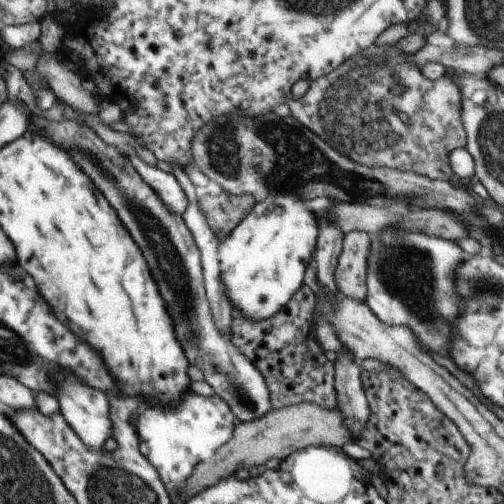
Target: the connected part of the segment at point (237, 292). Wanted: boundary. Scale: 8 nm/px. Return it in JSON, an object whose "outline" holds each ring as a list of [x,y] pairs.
{"outline":[[[285,194],[269,197],[257,203],[249,216],[244,218],[221,242],[219,247],[221,280],[233,305],[235,315],[238,313],[245,319],[254,321],[271,319],[272,316],[285,309],[297,291],[304,286],[307,266],[312,263],[318,247],[320,223],[315,213],[305,208],[303,202],[294,196],[285,196]]]}

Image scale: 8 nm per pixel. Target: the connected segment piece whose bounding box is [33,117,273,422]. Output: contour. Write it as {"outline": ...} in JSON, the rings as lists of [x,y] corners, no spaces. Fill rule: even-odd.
{"outline":[[[41,117],[36,118],[33,124],[48,133],[57,146],[67,148],[81,170],[93,176],[93,182],[101,188],[101,192],[105,192],[105,196],[109,196],[113,208],[121,212],[121,220],[129,224],[129,232],[133,232],[137,244],[145,248],[149,268],[157,272],[157,284],[161,284],[161,292],[165,292],[165,300],[169,300],[169,308],[173,308],[173,316],[177,316],[177,332],[181,332],[181,344],[189,348],[189,360],[193,360],[193,364],[201,370],[205,382],[231,405],[238,422],[251,422],[271,412],[273,405],[268,381],[234,343],[233,332],[223,333],[216,324],[206,291],[201,252],[185,219],[169,212],[159,195],[132,165],[124,150],[106,144],[91,128],[64,118],[51,121]]]}

